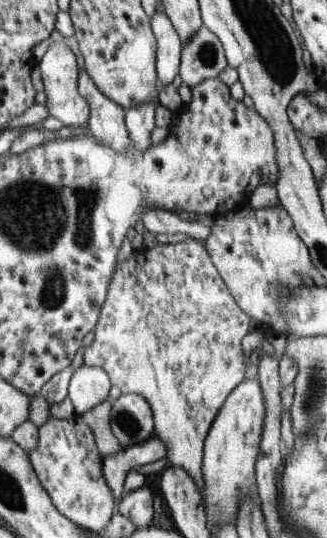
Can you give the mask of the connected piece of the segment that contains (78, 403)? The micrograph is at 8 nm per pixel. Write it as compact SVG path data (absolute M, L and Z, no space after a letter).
M81 366L72 372L67 397L71 399L75 414L83 414L108 399L111 381L100 367Z

